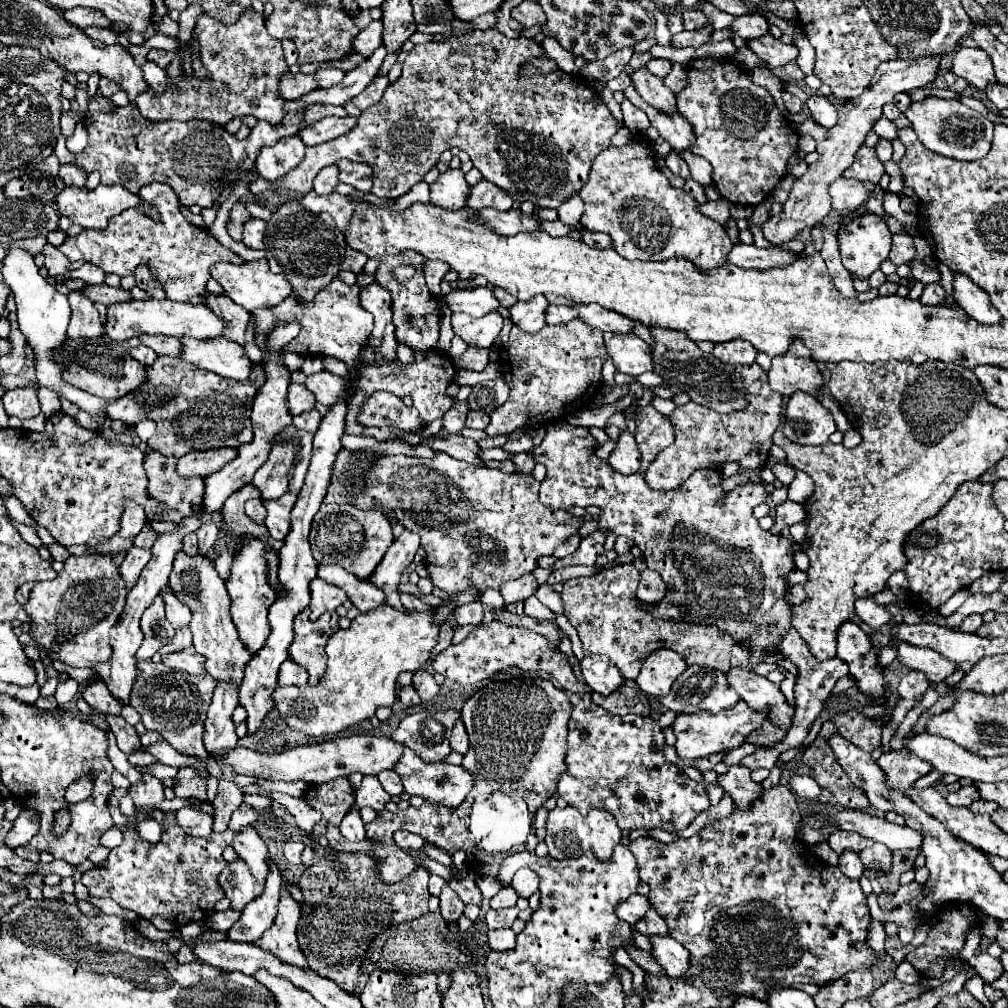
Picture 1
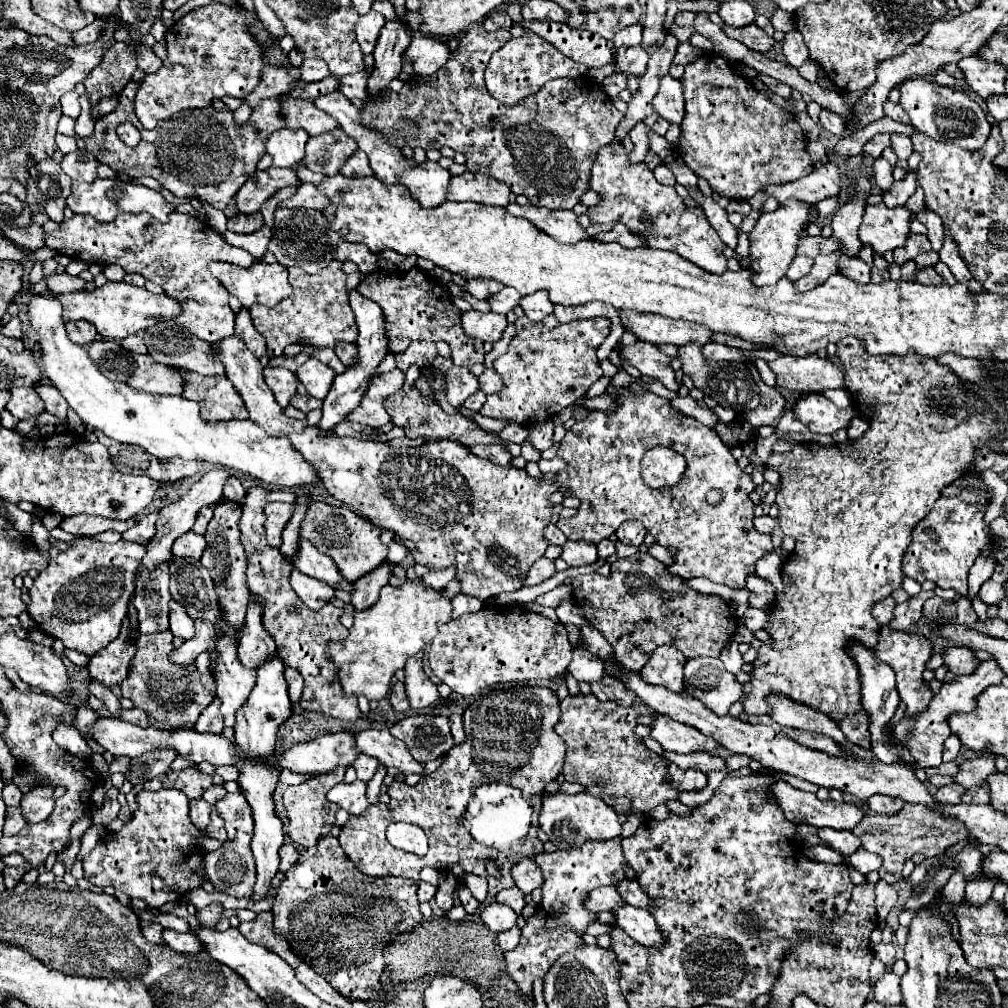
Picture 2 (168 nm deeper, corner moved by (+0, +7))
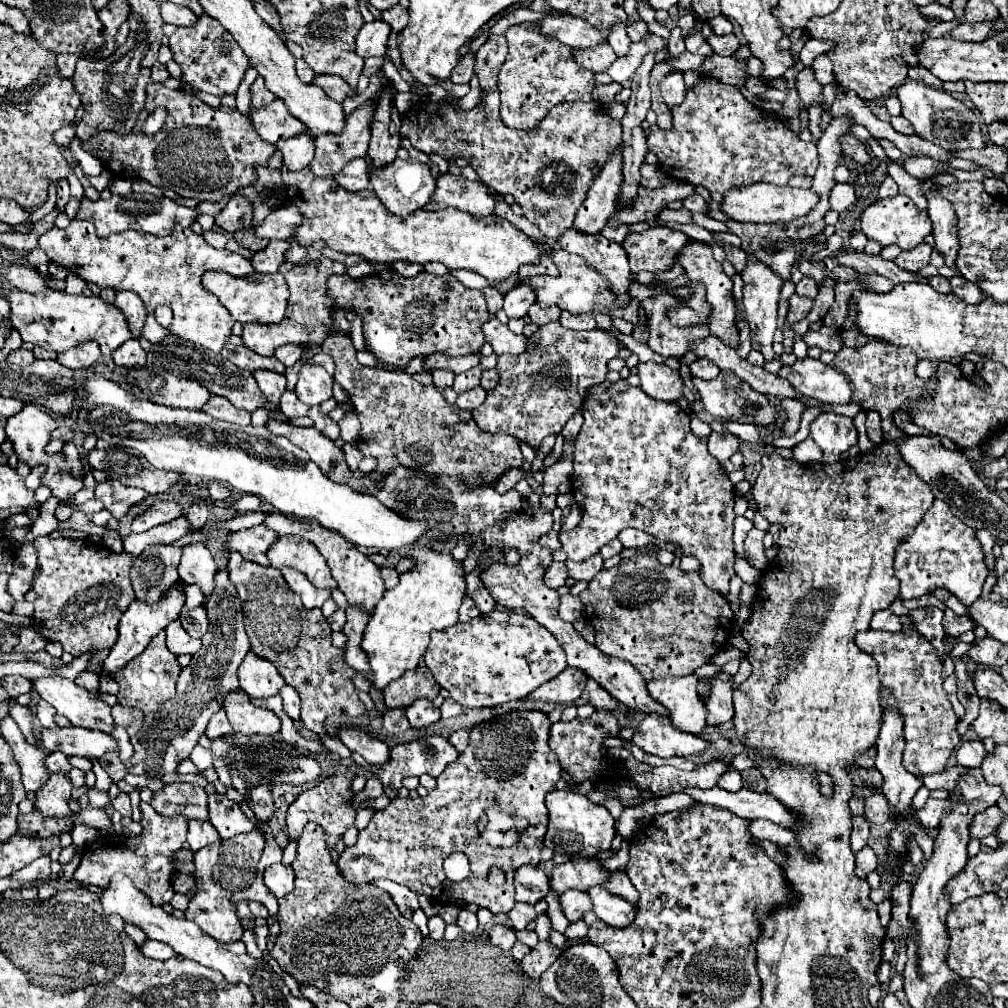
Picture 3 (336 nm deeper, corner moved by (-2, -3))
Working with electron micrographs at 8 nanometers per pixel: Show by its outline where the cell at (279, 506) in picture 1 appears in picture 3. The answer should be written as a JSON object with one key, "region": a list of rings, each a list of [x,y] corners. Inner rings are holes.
{"region":[[[258,524],[248,530],[234,532],[224,542],[224,548],[226,548],[226,552],[240,552],[244,560],[256,562],[260,566],[268,566],[270,562],[266,558],[266,550],[268,550],[270,542],[274,542],[274,538],[278,538],[278,534],[274,534],[272,530],[266,530],[266,526]]]}

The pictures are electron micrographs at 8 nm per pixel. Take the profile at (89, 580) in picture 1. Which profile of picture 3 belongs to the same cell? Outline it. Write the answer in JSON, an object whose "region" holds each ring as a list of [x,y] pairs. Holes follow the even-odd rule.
{"region":[[[44,536],[36,538],[32,546],[38,552],[40,570],[32,584],[32,590],[40,594],[34,602],[32,626],[46,640],[60,642],[72,656],[114,646],[122,610],[136,598],[130,586],[130,564],[136,558],[126,552],[114,554],[92,540]]]}

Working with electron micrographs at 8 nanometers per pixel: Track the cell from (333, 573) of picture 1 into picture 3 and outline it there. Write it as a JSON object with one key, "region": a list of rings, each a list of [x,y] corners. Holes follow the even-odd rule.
{"region":[[[278,536],[276,542],[266,552],[270,566],[282,570],[282,566],[298,568],[308,580],[318,588],[334,590],[338,584],[330,576],[326,558],[316,550],[316,546],[298,536]]]}

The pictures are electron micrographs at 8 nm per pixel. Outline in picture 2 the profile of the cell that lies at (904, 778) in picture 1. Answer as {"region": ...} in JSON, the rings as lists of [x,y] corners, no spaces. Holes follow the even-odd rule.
{"region":[[[986,660],[986,662],[980,662],[978,668],[972,674],[956,676],[954,682],[944,682],[940,692],[930,700],[926,710],[918,712],[916,716],[906,716],[894,726],[894,730],[892,730],[892,748],[894,750],[904,748],[904,750],[910,752],[912,762],[904,762],[904,764],[908,764],[910,770],[926,770],[926,768],[932,768],[932,766],[940,766],[942,764],[942,748],[944,748],[946,738],[950,736],[950,728],[948,728],[946,718],[952,712],[960,712],[960,710],[970,712],[974,708],[974,698],[980,692],[984,692],[988,686],[1000,684],[1002,678],[1004,678],[1004,672],[996,664],[996,660]]]}

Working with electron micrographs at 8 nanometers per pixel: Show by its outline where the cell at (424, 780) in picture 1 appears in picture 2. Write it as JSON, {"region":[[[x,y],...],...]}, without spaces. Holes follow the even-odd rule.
{"region":[[[364,730],[356,734],[360,752],[378,758],[384,766],[396,768],[402,774],[424,774],[424,764],[416,762],[408,748],[388,730]]]}

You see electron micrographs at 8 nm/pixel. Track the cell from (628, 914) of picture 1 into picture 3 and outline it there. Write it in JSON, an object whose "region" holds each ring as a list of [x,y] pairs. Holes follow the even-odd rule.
{"region":[[[566,890],[560,898],[560,908],[564,912],[564,916],[570,922],[576,922],[582,918],[584,912],[590,910],[590,898],[586,898],[586,894],[582,890]]]}

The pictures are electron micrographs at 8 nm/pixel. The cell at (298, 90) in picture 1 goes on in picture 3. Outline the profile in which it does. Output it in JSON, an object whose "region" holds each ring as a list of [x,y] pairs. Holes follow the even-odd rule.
{"region":[[[258,76],[258,78],[254,80],[254,84],[252,84],[252,88],[250,88],[250,94],[252,94],[252,104],[254,104],[254,106],[268,106],[268,104],[276,98],[276,96],[270,94],[270,90],[266,88],[262,76]]]}

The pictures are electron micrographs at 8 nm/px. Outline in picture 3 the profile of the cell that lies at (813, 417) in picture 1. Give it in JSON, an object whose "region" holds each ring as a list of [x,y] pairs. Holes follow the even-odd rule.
{"region":[[[822,412],[810,424],[810,436],[824,452],[824,462],[834,462],[842,452],[856,444],[858,434],[854,428],[854,420],[840,414]]]}

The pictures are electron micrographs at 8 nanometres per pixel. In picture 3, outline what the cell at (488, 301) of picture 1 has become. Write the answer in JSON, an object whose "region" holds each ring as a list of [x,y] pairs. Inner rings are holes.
{"region":[[[522,284],[512,288],[506,296],[504,296],[504,312],[508,314],[508,318],[524,318],[528,314],[528,308],[536,302],[536,292],[532,286]]]}

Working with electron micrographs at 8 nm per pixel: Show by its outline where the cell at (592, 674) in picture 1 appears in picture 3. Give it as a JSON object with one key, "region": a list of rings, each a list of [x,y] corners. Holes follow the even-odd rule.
{"region":[[[566,668],[558,678],[552,678],[550,682],[544,682],[534,692],[530,692],[524,700],[544,700],[544,702],[560,702],[560,704],[574,704],[580,694],[582,686],[586,686],[586,676],[580,670]]]}

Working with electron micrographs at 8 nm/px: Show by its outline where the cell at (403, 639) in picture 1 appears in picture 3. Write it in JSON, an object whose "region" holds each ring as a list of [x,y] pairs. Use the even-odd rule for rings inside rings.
{"region":[[[416,546],[408,552],[408,556],[414,562],[414,568],[400,574],[400,582],[392,590],[386,590],[382,602],[378,602],[378,606],[374,608],[374,612],[370,616],[370,622],[366,626],[364,640],[362,640],[362,650],[368,654],[368,660],[372,666],[370,682],[374,682],[374,686],[378,686],[378,690],[384,690],[392,680],[398,680],[406,670],[414,670],[420,664],[420,658],[422,658],[426,646],[430,644],[430,632],[450,628],[458,622],[458,608],[466,594],[462,562],[454,560],[454,556],[448,550]]]}

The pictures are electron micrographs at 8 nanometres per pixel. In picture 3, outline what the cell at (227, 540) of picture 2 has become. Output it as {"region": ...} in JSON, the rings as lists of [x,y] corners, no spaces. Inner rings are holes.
{"region":[[[222,566],[216,576],[214,594],[206,602],[208,610],[208,632],[202,636],[202,648],[192,656],[190,664],[182,668],[176,696],[166,700],[160,710],[144,714],[142,728],[136,736],[130,738],[134,746],[132,764],[128,768],[130,774],[142,774],[148,778],[162,778],[162,774],[176,772],[180,760],[188,758],[192,748],[198,744],[198,738],[204,734],[212,714],[222,708],[224,698],[230,692],[238,692],[238,666],[242,664],[246,652],[250,650],[250,640],[244,632],[244,616],[242,616],[242,600],[238,598],[234,584],[230,582],[226,568]]]}

